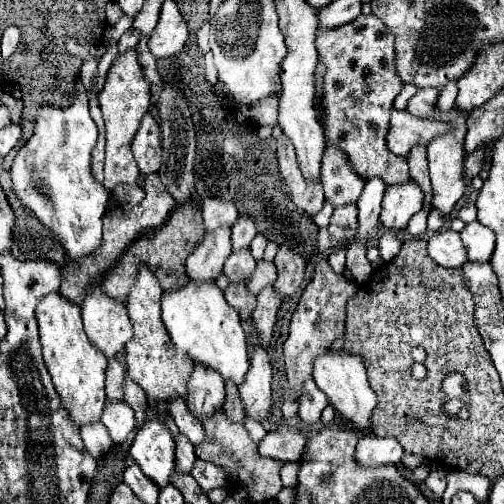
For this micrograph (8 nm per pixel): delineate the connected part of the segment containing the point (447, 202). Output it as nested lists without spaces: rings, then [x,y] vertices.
[[[461,114],[461,118],[457,122],[451,122],[453,132],[435,138],[433,142],[429,142],[427,146],[427,158],[429,158],[429,174],[431,174],[431,186],[433,186],[433,208],[437,208],[441,212],[441,216],[449,216],[455,208],[455,204],[459,202],[459,198],[465,192],[465,176],[463,176],[463,160],[465,160],[465,148],[463,148],[463,140],[465,140],[465,114]]]

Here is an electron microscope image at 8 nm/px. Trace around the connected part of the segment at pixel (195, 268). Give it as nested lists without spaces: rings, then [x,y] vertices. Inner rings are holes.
[[[219,228],[207,234],[205,240],[187,256],[187,276],[191,282],[217,280],[227,256],[231,254],[231,230]]]

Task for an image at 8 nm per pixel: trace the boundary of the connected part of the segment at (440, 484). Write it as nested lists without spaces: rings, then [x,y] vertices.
[[[441,468],[441,470],[429,472],[429,476],[425,478],[425,486],[427,486],[437,498],[441,498],[443,492],[445,492],[445,486],[447,486],[445,476],[447,476],[447,468]]]

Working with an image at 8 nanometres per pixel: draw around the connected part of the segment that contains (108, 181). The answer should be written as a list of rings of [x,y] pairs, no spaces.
[[[127,50],[123,56],[117,56],[109,74],[103,92],[99,92],[99,106],[103,110],[107,126],[107,156],[105,156],[105,190],[113,192],[117,184],[135,184],[139,180],[139,168],[131,152],[131,140],[139,130],[143,116],[149,112],[149,94],[151,86],[143,78],[143,70],[137,62],[135,50]]]

